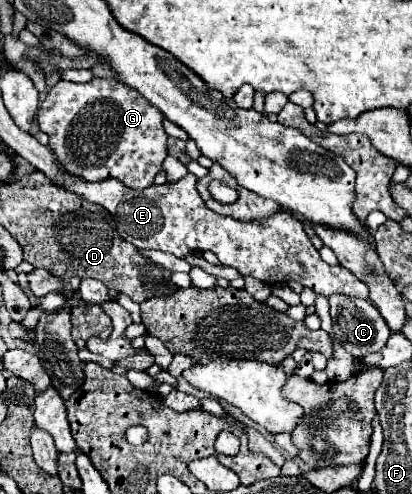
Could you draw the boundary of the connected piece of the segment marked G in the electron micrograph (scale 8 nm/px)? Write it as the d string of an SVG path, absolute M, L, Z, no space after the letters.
M94 77L88 83L70 83L60 79L48 91L48 97L44 99L38 111L40 129L50 137L50 147L70 173L80 175L86 181L102 181L114 177L128 185L130 189L150 187L158 171L162 171L162 163L168 157L168 135L164 131L162 121L164 121L162 113L154 109L138 91L126 87L116 79L100 77Z

